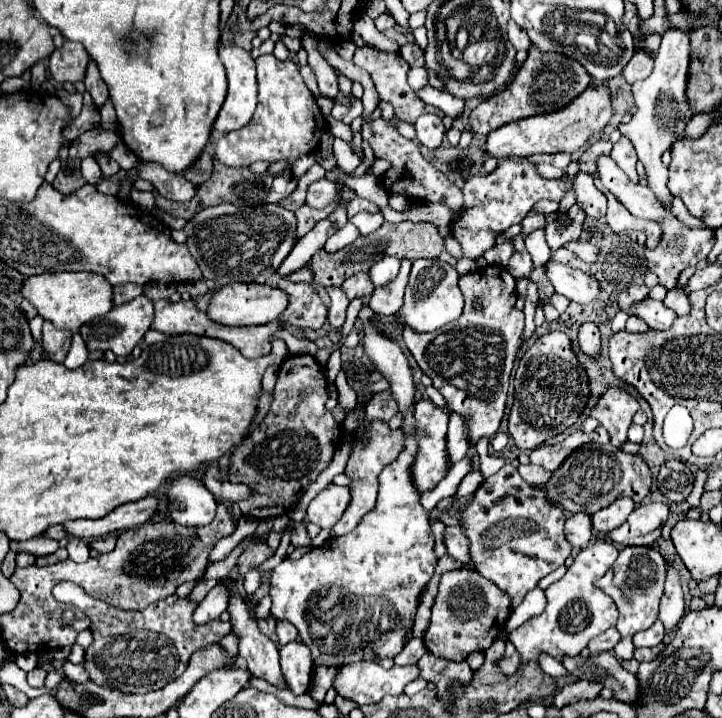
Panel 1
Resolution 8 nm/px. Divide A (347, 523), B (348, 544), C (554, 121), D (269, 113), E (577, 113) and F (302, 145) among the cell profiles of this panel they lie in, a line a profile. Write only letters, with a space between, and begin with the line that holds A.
A
B
C E
D F

